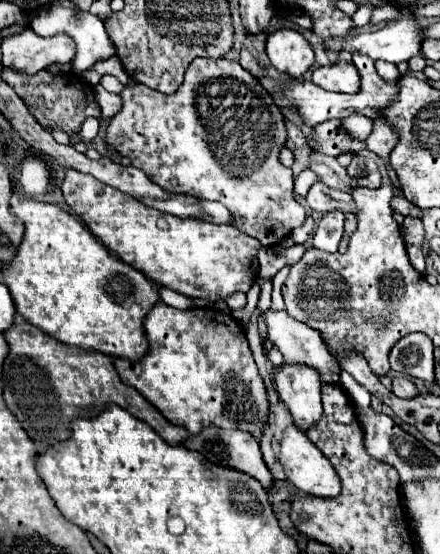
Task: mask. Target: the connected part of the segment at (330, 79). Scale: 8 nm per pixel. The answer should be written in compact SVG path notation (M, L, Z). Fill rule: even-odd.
M339 62L325 68L315 68L313 78L317 86L331 92L347 92L357 94L361 88L361 78L353 62Z

